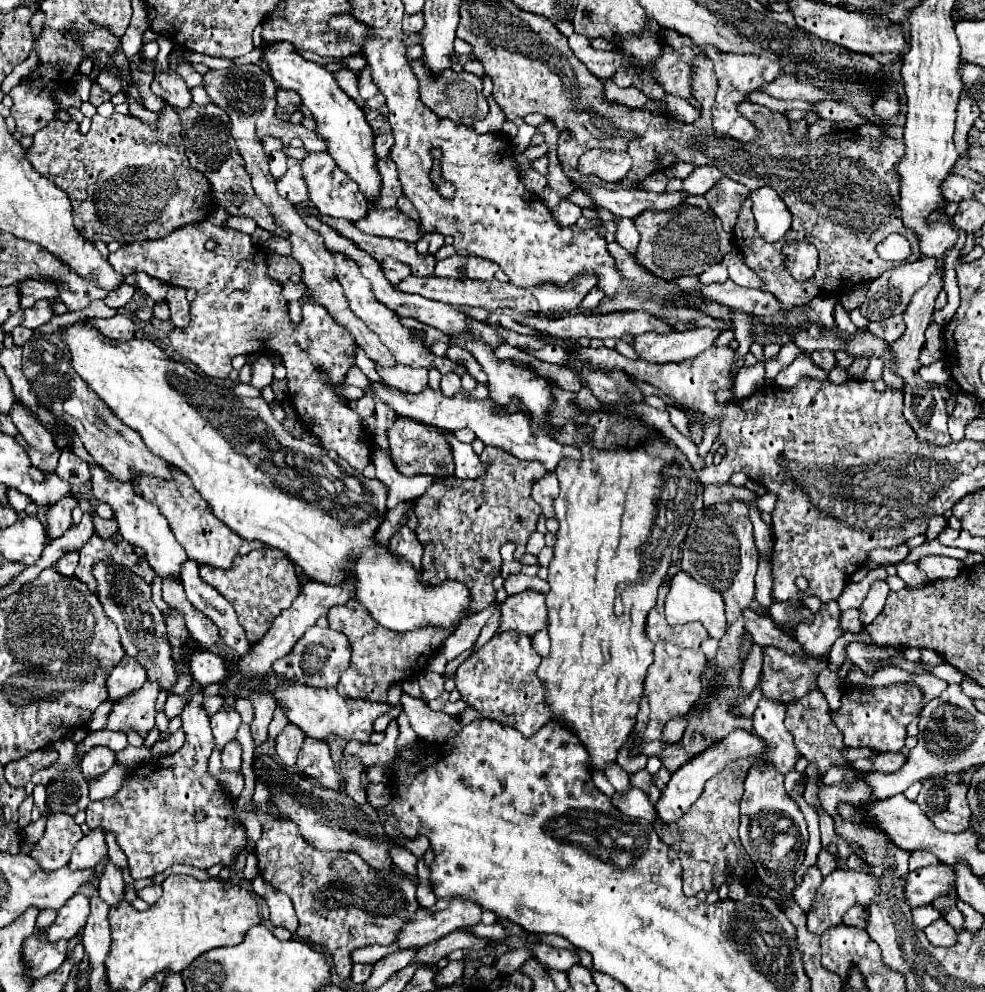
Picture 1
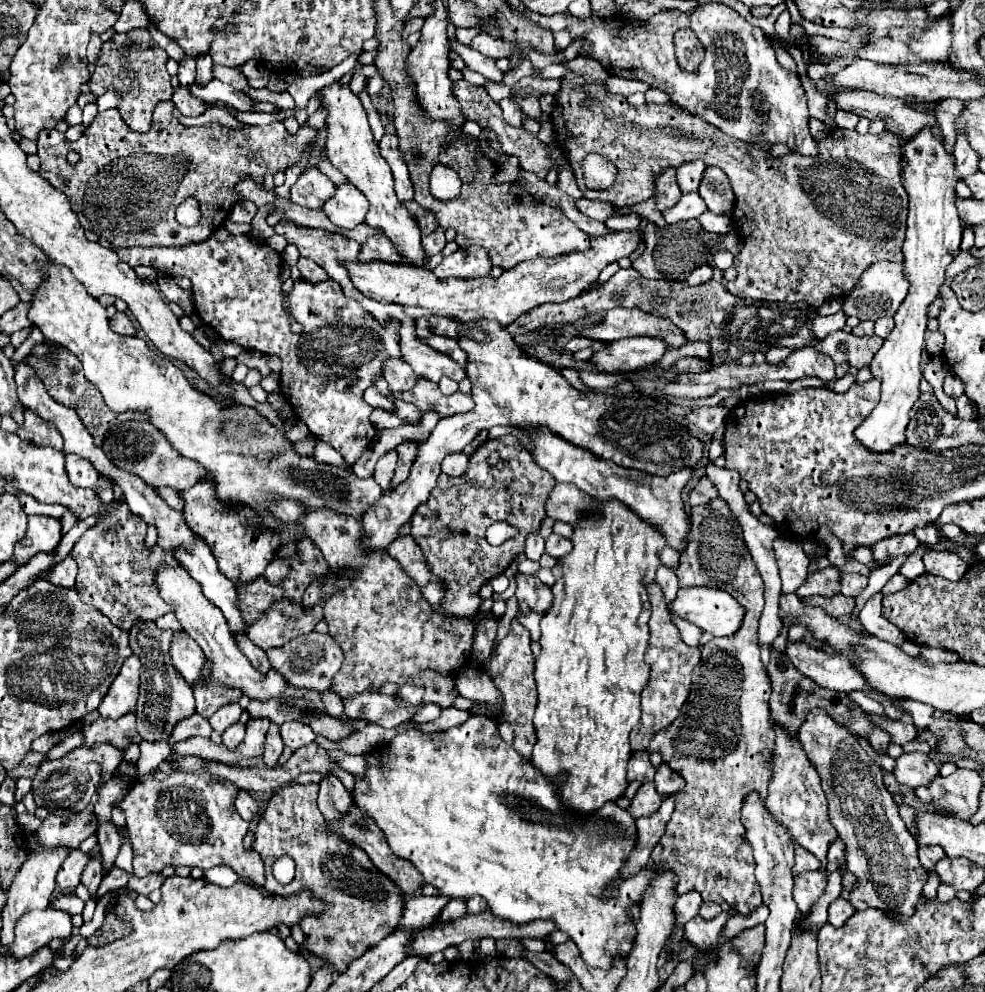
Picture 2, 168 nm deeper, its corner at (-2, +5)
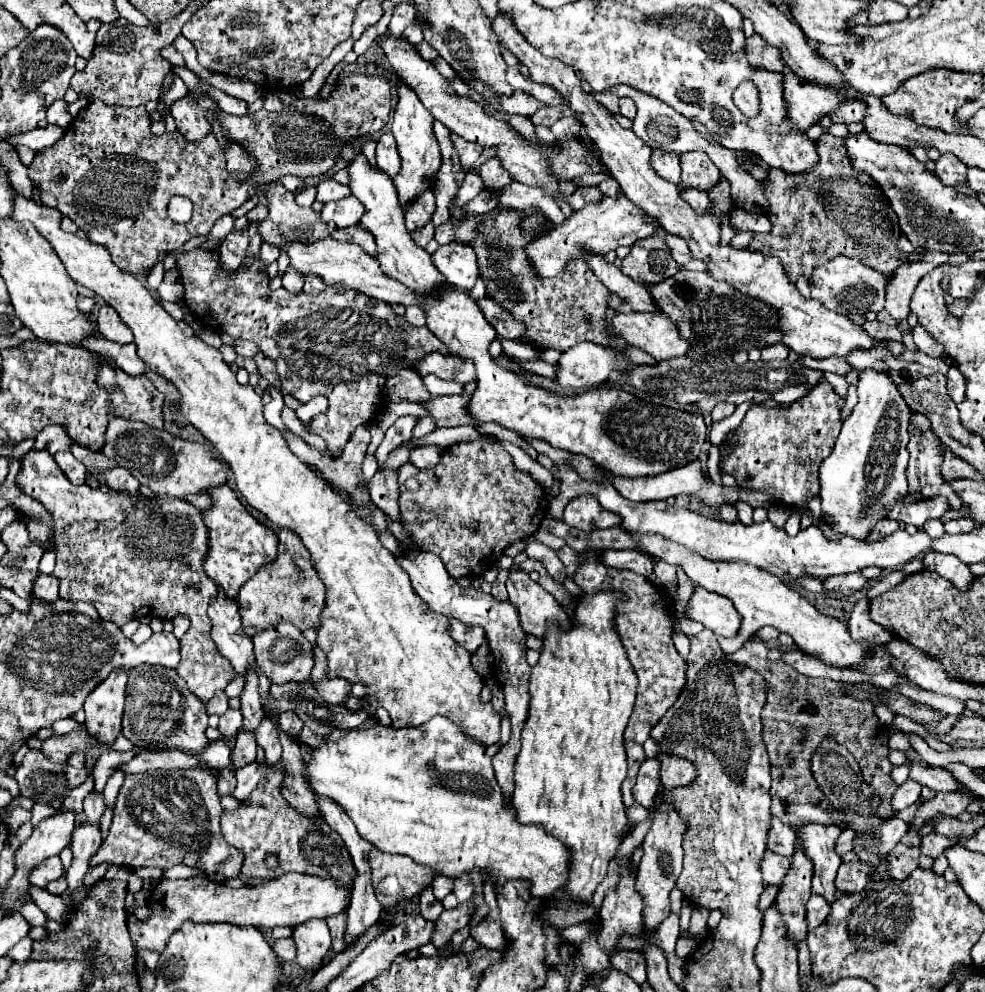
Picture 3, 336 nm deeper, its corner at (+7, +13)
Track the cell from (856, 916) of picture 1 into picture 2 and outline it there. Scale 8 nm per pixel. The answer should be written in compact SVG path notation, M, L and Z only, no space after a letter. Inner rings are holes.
M838 897L830 907L828 907L828 921L834 927L840 927L844 921L848 921L854 915L854 907L850 905L850 901L846 901L844 897Z

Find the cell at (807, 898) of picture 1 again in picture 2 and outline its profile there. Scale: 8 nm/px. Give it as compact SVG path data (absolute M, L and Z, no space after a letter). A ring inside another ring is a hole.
M796 845L796 865L792 867L792 873L798 875L798 873L806 873L806 871L816 871L820 869L820 861L806 849L802 849L800 845Z

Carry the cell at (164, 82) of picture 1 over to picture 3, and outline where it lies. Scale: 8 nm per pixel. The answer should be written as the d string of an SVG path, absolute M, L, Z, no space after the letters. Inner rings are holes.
M183 97L181 101L173 103L171 115L177 123L177 131L181 131L185 141L197 143L197 141L201 141L201 137L207 137L211 133L211 125L203 117L203 111L209 109L211 105L215 105L215 101L211 101L209 97L197 101L197 103L191 101L189 97Z

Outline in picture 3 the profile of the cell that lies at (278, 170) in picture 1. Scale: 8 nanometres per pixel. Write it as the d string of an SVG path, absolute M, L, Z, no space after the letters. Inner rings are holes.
M285 175L278 180L290 192L296 193L303 191L303 182L299 177Z

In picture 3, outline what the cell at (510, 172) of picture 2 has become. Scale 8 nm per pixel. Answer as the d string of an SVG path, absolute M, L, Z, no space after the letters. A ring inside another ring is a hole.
M467 173L461 189L457 191L457 195L455 195L455 199L453 199L453 205L455 205L455 207L463 207L463 205L469 203L475 195L479 195L481 189L483 189L481 175L477 175L477 173Z

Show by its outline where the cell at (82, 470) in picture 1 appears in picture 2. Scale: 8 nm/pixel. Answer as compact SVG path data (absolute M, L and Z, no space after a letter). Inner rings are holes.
M72 453L66 455L66 473L76 487L96 487L100 473L90 465L90 461L82 461L82 457L74 457Z

